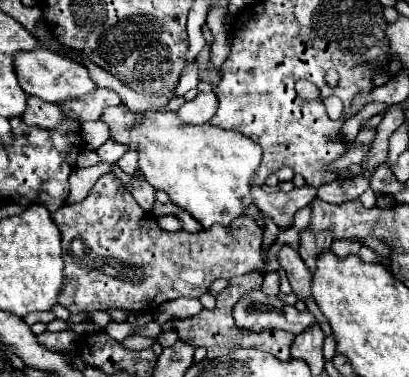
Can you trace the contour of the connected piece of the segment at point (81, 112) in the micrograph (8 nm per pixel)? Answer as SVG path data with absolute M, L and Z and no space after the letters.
M96 89L86 99L68 99L68 103L58 103L58 105L64 107L64 111L68 111L70 119L92 117L92 119L80 119L80 121L100 121L104 109L110 105L118 105L118 103L120 103L118 93L110 89Z

